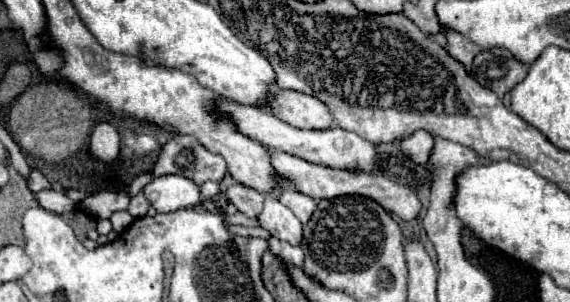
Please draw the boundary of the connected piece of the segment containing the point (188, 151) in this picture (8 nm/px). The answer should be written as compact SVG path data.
M174 136L162 146L154 176L180 174L194 180L198 186L206 180L220 182L226 176L226 162L220 154L208 152L194 136Z

